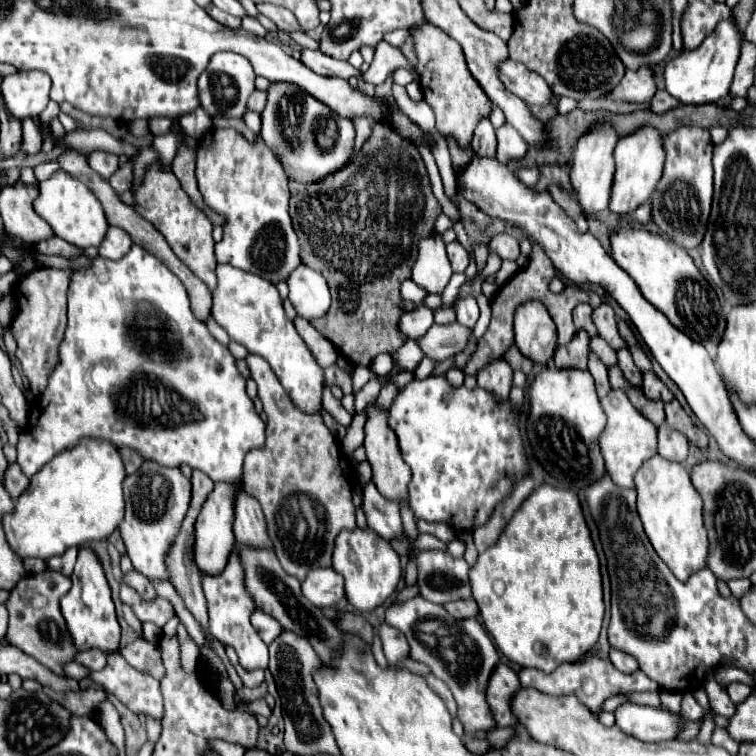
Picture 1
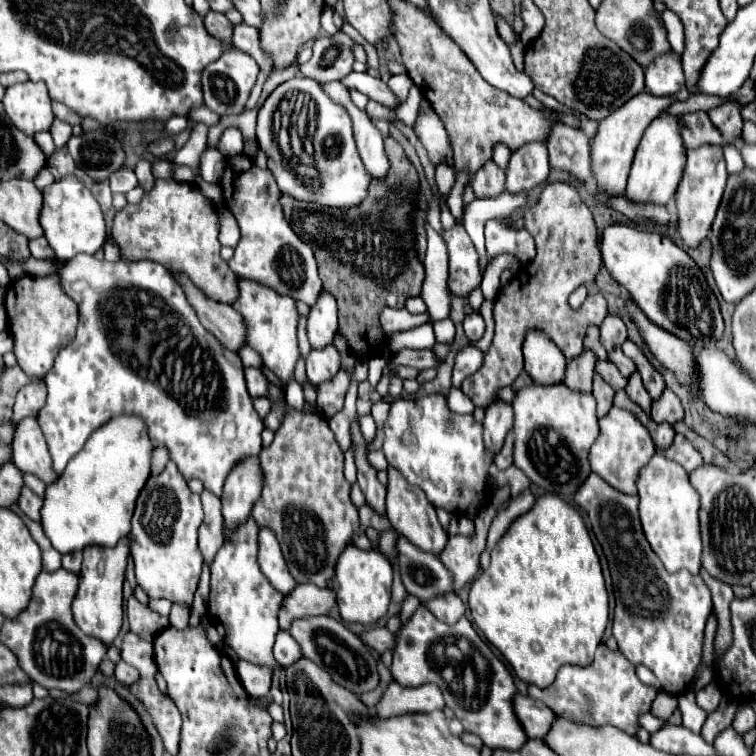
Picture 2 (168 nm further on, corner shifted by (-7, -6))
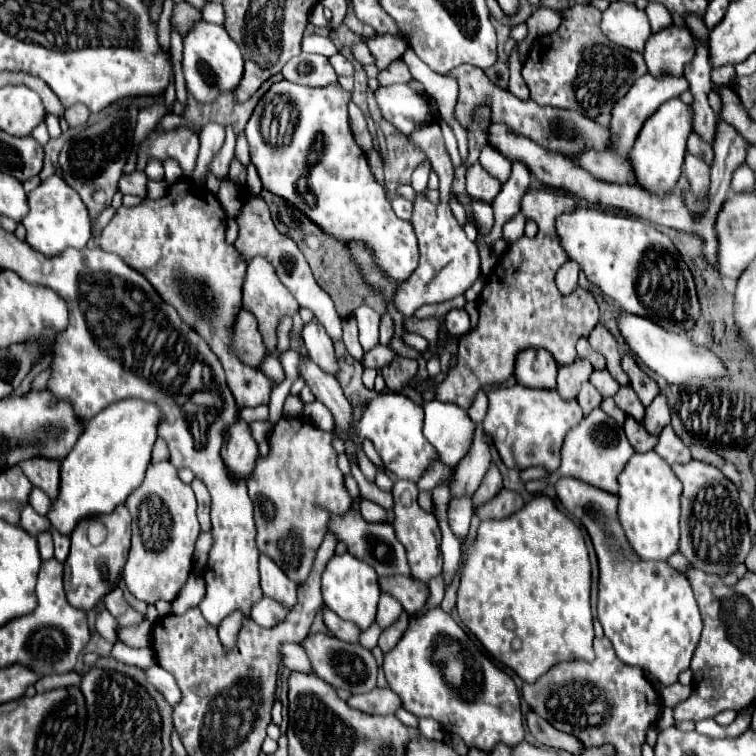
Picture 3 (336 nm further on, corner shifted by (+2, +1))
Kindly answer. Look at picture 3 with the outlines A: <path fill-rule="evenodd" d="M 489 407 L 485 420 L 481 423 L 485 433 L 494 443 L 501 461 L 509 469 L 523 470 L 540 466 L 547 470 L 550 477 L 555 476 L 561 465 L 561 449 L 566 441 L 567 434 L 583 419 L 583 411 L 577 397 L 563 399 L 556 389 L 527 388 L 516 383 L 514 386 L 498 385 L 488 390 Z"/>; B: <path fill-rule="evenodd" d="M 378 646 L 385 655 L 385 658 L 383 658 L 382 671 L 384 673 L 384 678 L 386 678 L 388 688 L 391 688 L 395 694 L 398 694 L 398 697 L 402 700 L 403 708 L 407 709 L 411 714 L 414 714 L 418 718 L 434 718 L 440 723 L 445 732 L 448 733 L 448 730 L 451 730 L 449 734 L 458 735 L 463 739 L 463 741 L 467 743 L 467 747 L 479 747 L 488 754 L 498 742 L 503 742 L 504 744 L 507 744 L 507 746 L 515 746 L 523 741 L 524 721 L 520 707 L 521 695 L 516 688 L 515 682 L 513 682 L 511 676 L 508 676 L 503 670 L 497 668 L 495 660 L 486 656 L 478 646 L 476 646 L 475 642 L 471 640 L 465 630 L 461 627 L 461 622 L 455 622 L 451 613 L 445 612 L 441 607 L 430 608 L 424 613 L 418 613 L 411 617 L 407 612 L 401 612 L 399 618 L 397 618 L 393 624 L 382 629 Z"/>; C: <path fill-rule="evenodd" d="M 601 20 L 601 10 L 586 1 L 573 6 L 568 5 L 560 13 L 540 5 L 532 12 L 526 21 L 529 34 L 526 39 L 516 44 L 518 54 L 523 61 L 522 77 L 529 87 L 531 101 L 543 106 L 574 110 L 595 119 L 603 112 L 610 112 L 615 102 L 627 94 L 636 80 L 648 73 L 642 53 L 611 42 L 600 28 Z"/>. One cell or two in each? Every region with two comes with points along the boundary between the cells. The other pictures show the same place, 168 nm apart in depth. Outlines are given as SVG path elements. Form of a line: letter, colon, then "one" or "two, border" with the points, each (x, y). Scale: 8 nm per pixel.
A: one
B: two, border (409, 616), (407, 627), (398, 640), (384, 652)
C: two, border (560, 13), (558, 26), (548, 33), (541, 34), (530, 45), (524, 61)

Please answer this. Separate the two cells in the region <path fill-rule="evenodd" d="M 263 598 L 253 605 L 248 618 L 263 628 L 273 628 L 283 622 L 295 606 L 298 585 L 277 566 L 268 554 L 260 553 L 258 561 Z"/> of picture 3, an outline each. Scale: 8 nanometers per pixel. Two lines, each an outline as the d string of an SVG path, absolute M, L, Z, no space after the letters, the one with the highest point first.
M260 553L258 569L263 595L274 598L292 609L297 600L298 585L288 578L268 554Z
M264 595L259 602L253 605L248 618L263 628L273 628L283 622L289 613L290 607L285 607L282 602Z

